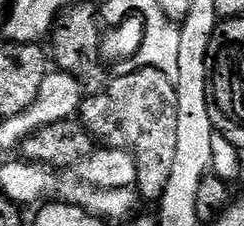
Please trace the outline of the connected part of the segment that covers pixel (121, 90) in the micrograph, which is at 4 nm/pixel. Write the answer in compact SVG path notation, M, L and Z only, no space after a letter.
M138 68L129 74L119 74L112 79L103 92L90 97L91 112L84 111L81 122L96 137L100 145L117 150L127 151L136 160L137 191L144 201L158 202L165 194L165 186L169 186L169 174L173 171L173 161L177 150L177 94L175 81L170 80L153 68Z

